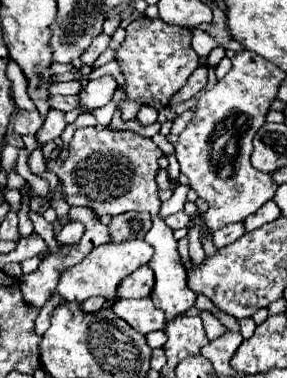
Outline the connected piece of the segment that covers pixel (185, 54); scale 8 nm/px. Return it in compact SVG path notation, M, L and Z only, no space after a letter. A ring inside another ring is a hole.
M141 16L133 20L127 26L127 38L125 42L117 48L119 66L123 76L127 78L127 102L121 104L123 110L123 120L135 118L137 110L141 104L151 104L157 110L165 108L169 98L185 86L187 78L193 74L193 70L199 66L199 56L191 46L191 32L181 26L171 26L165 24L159 16L149 18ZM137 22L143 22L137 28Z

